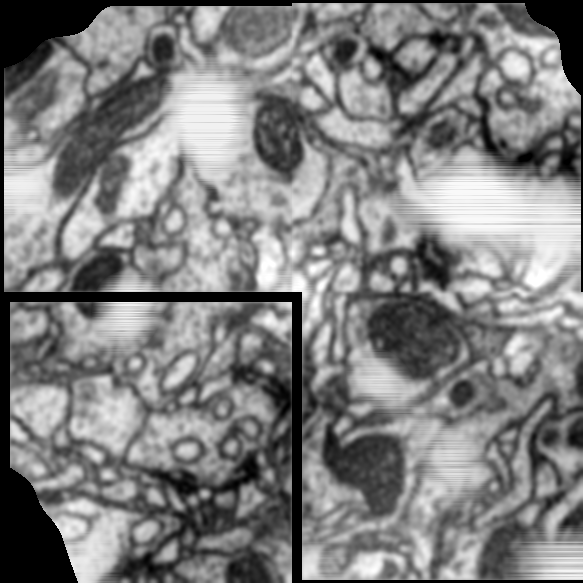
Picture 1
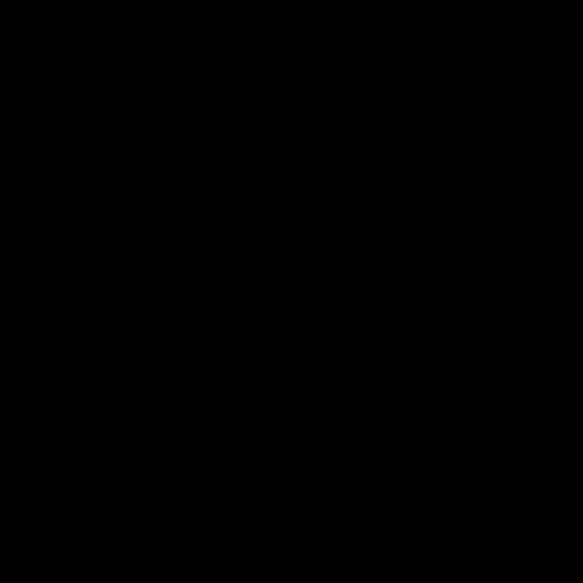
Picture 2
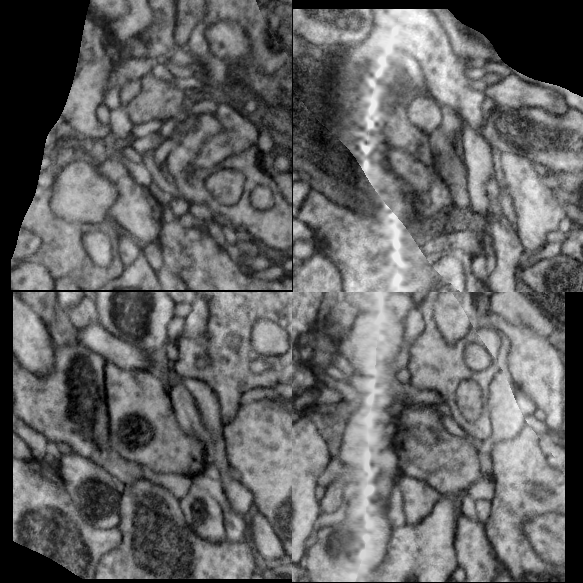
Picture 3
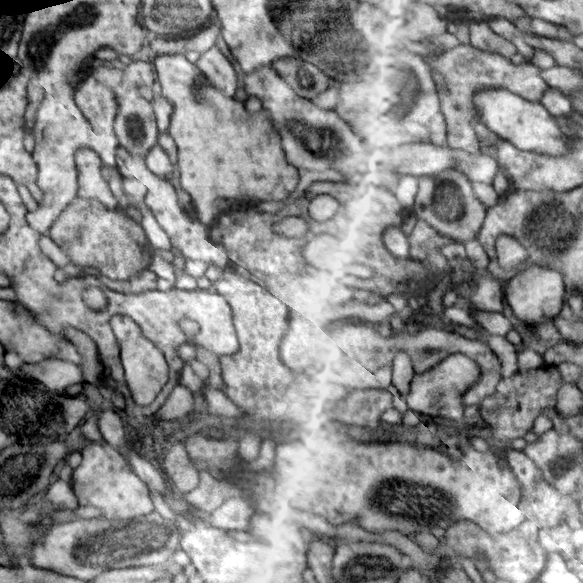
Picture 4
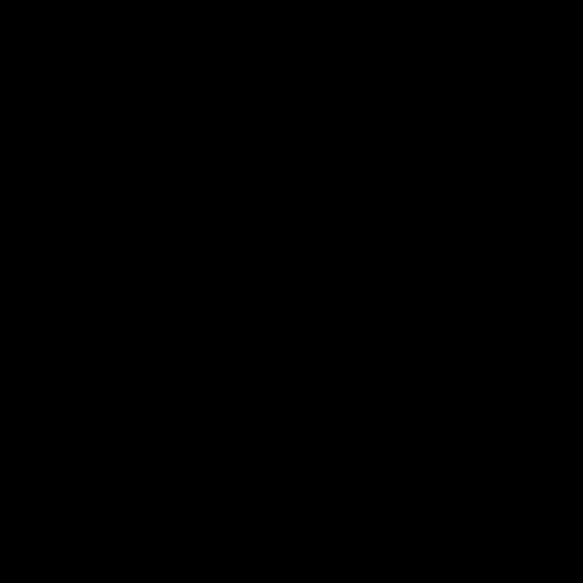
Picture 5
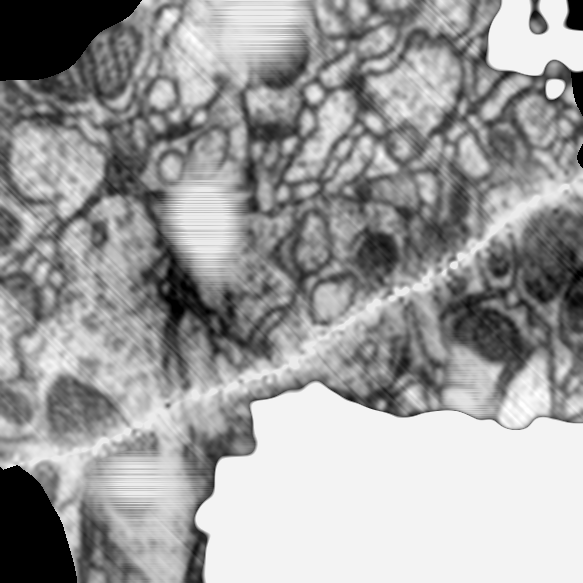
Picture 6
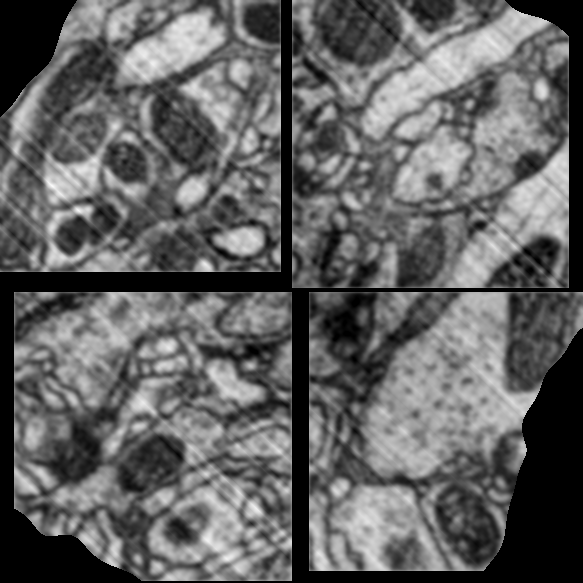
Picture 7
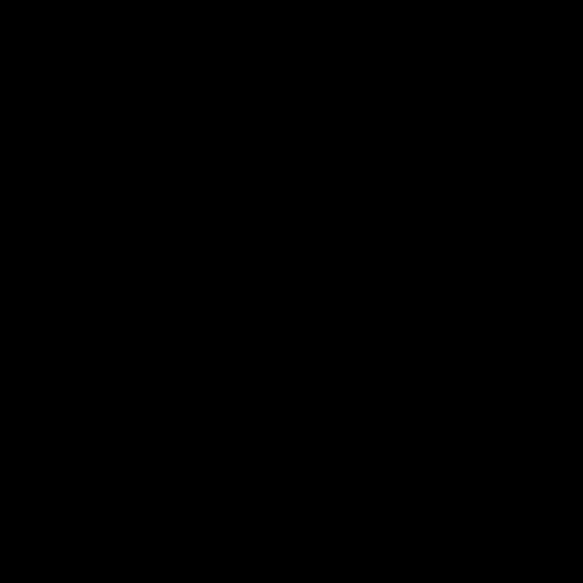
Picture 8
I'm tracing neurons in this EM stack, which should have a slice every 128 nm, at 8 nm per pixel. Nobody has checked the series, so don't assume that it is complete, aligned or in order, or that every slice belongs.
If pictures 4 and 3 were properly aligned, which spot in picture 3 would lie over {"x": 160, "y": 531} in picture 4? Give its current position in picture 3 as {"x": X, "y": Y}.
{"x": 503, "y": 133}

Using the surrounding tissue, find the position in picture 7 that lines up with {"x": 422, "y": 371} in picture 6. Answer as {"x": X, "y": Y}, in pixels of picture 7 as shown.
{"x": 250, "y": 127}

